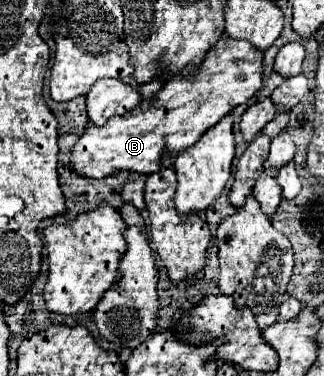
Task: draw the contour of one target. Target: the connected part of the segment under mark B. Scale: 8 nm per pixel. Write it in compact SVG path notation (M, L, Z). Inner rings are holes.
M220 37L194 73L174 75L152 101L142 101L134 111L96 126L89 122L72 149L70 167L84 177L108 177L120 169L156 173L164 153L178 155L200 135L224 119L236 105L246 103L262 87L262 53L248 41Z

